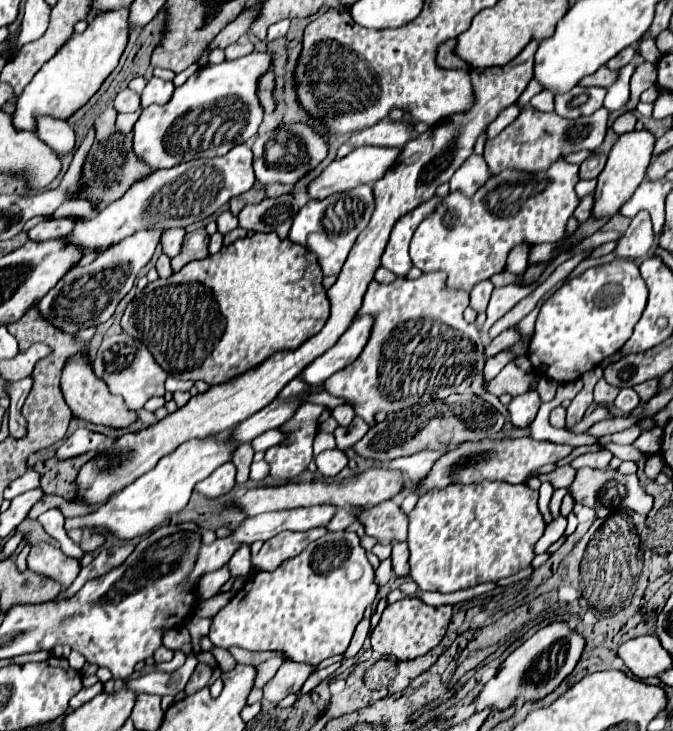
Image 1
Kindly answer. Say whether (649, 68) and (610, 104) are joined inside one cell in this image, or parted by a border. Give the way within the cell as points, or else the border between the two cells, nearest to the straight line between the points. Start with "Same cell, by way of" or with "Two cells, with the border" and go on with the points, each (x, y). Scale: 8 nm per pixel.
Two cells, with the border (610, 112), (619, 110), (621, 107), (624, 107), (624, 104), (627, 104), (630, 97), (631, 77), (636, 68), (645, 61)

